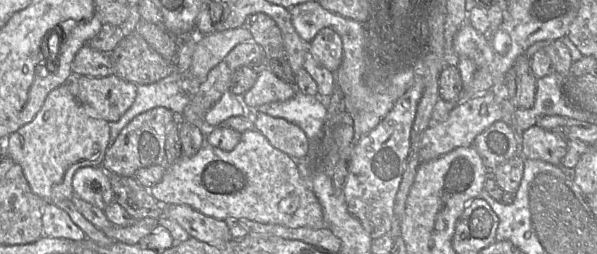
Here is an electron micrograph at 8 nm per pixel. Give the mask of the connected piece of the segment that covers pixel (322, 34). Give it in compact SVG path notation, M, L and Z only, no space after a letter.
M323 28L310 42L309 52L322 66L336 73L343 60L341 37L334 30Z

